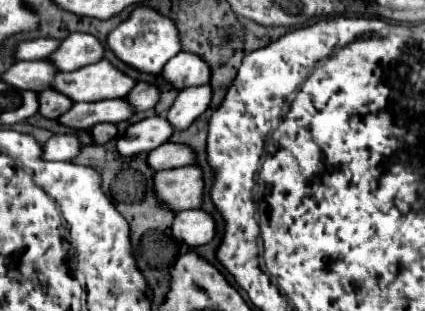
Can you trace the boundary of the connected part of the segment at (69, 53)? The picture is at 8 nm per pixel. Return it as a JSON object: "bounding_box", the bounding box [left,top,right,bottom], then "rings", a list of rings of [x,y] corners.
{"bounding_box":[50,33,104,71],"rings":[[[72,33],[62,41],[58,51],[50,59],[60,71],[76,71],[84,65],[100,61],[104,57],[104,51],[104,45],[94,35]]]}

